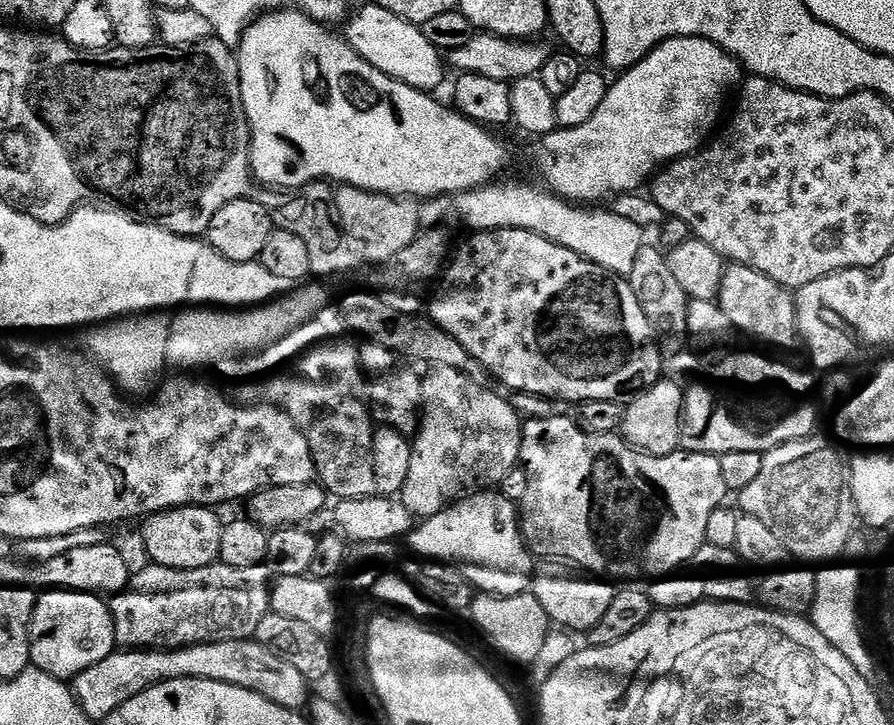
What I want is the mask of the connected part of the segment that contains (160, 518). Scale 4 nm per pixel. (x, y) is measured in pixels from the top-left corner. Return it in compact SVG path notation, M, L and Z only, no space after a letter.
M187 504L181 508L166 508L162 512L153 512L143 521L144 529L140 536L144 539L144 548L148 551L148 560L158 566L174 570L198 570L220 560L222 530L219 511L203 504Z

